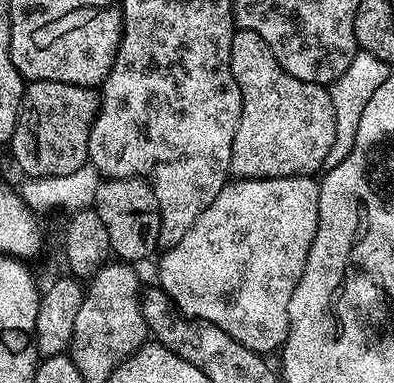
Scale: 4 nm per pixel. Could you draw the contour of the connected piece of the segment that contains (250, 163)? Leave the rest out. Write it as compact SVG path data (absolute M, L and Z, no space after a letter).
M247 29L234 30L230 66L236 79L236 87L240 87L242 96L240 123L236 127L236 139L232 139L231 174L235 178L248 181L317 174L332 148L332 139L336 139L336 111L332 111L329 88L316 83L304 83L304 79L288 75L288 71L284 71L284 67L280 67L280 63L272 55L268 43L264 43L260 35Z

